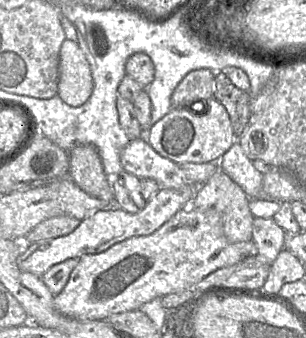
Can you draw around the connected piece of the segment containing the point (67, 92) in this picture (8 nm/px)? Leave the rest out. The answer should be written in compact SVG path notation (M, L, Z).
M66 38L60 49L57 95L66 104L79 107L87 102L93 89L91 68L78 41Z

